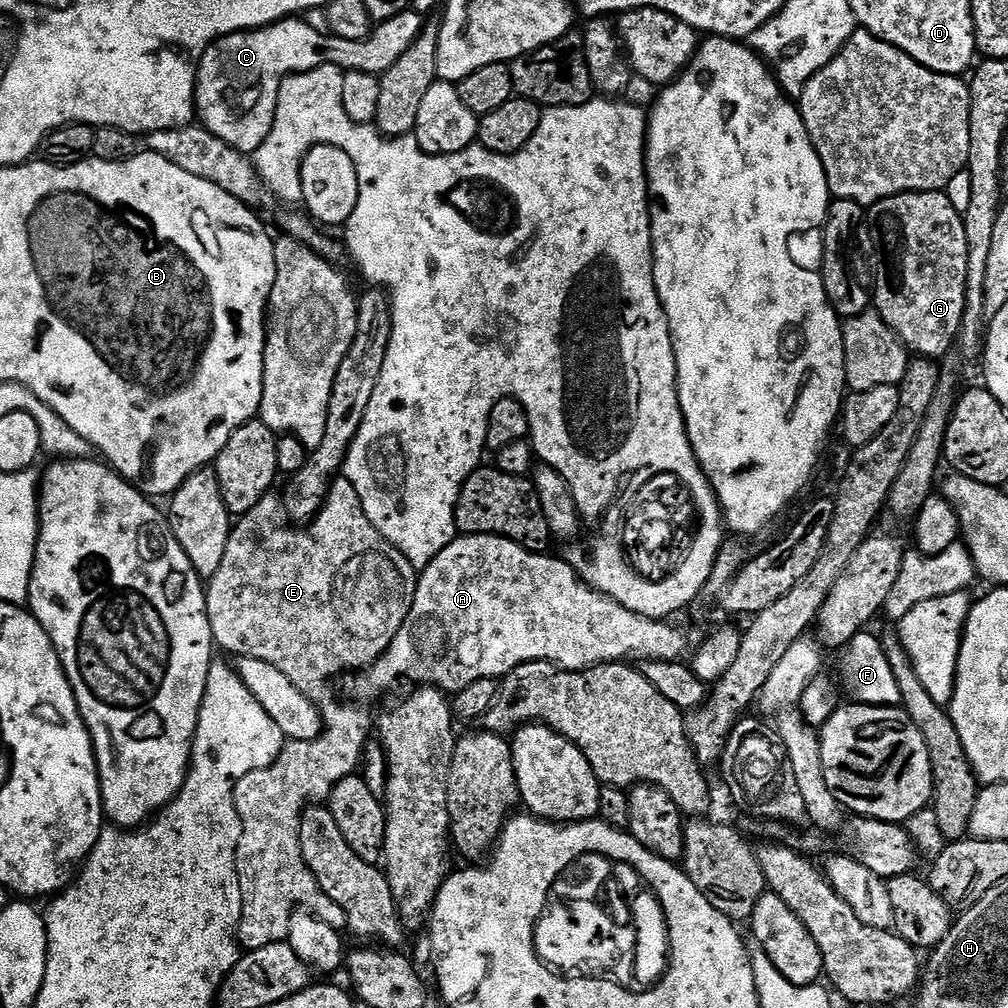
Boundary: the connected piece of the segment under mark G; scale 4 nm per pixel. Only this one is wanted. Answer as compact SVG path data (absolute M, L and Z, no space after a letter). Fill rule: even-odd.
M947 191L939 192L903 192L894 194L890 198L882 198L876 204L871 205L866 212L866 229L872 235L872 248L876 251L876 292L874 288L874 308L880 313L885 322L894 330L894 334L904 343L909 353L920 358L941 358L948 351L953 351L957 343L960 327L962 326L962 314L966 306L966 290L968 289L968 243L966 242L966 226L961 209L952 205Z

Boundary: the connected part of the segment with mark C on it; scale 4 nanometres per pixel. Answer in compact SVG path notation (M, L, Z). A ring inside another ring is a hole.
M405 10L394 14L394 18L377 23L366 38L351 40L350 38L338 38L331 34L319 32L312 24L307 24L304 18L289 18L268 24L265 28L254 28L250 32L235 32L229 36L222 36L219 40L213 40L205 50L204 55L198 61L196 69L196 112L198 120L203 127L210 130L222 142L238 149L245 154L254 154L262 142L270 134L274 126L274 114L276 103L280 93L280 83L285 76L291 76L297 72L309 72L323 64L333 64L341 70L353 72L369 72L380 76L388 70L406 50L410 50L412 43L425 31L424 20L419 16L419 11Z

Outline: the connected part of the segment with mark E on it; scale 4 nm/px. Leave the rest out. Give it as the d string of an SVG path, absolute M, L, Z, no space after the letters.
M343 478L333 479L332 485L328 487L328 495L324 497L324 505L320 507L319 512L312 517L307 526L300 526L295 532L292 528L276 528L268 536L268 541L264 544L264 549L256 556L256 515L255 511L247 512L244 516L239 517L231 525L229 541L226 543L226 552L223 555L222 562L219 563L218 572L207 581L206 584L206 606L208 607L208 621L210 622L210 630L212 631L212 639L217 649L225 648L228 652L233 652L233 657L249 656L254 659L261 659L262 662L268 662L275 669L280 670L282 674L286 674L290 678L290 682L294 684L310 700L320 711L323 720L323 732L320 736L312 741L296 741L288 740L283 750L278 754L278 758L270 766L254 770L250 774L246 774L246 778L242 778L236 783L234 790L234 802L236 809L240 815L242 822L242 838L238 842L238 850L236 851L236 865L238 866L238 882L242 886L242 918L240 919L240 927L238 929L238 940L245 949L251 950L261 948L262 946L270 946L278 944L288 939L288 931L290 930L290 918L293 912L304 909L313 912L318 919L326 922L326 926L334 926L338 930L347 929L346 910L342 910L342 906L338 906L338 902L334 902L334 898L330 898L330 894L326 894L322 890L322 886L318 886L318 882L314 878L314 874L310 874L310 870L306 866L306 862L302 858L302 846L300 845L300 814L304 811L305 802L324 802L332 793L332 787L338 782L342 782L342 778L353 775L361 767L364 759L364 750L370 743L370 737L374 732L374 716L367 712L367 707L361 706L356 702L343 702L336 697L336 692L332 689L332 679L335 676L343 677L345 674L356 674L361 670L371 668L372 664L379 658L381 654L390 646L390 642L394 642L394 638L398 634L398 630L402 630L402 626L406 622L406 618L410 614L410 606L414 602L414 594L416 593L416 581L418 579L417 569L412 567L412 563L399 552L394 546L390 546L390 542L386 542L386 538L382 538L382 534L378 534L378 530L374 530L374 526L366 518L366 510L362 510L362 498L358 498L358 490L354 490L354 486L350 486L350 482Z

